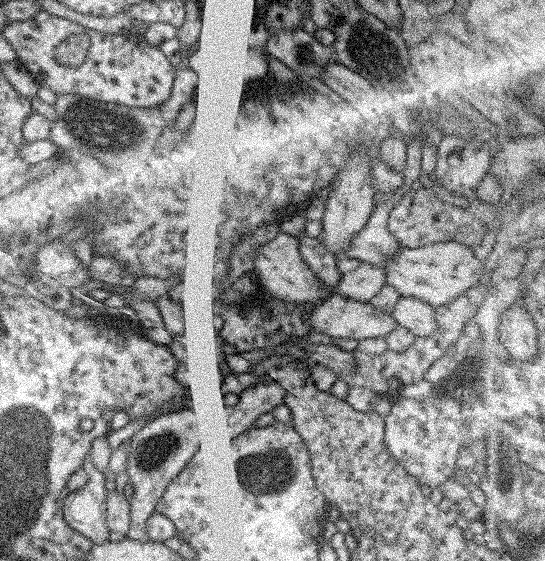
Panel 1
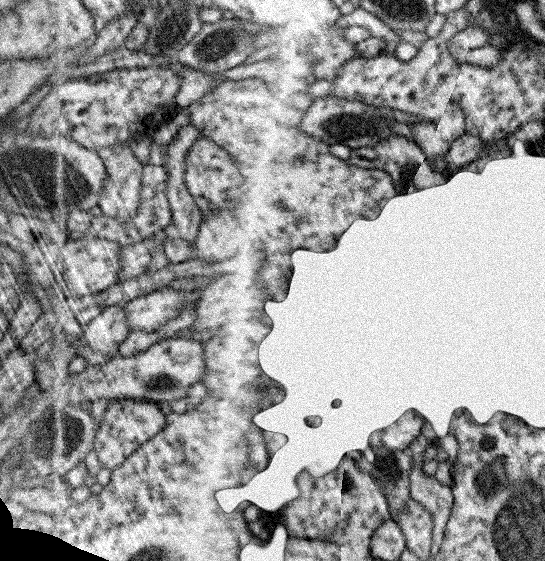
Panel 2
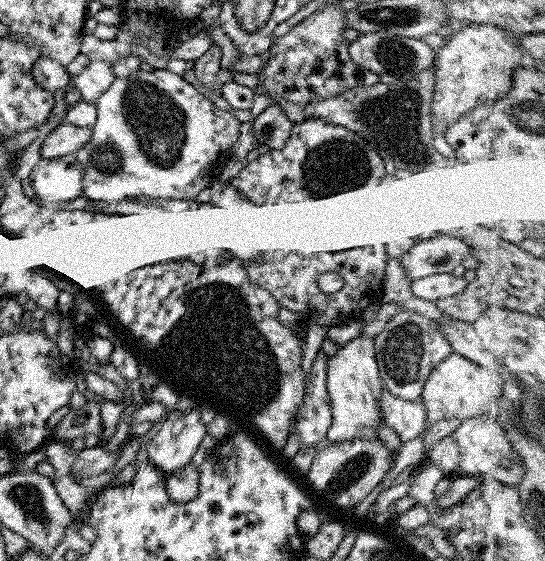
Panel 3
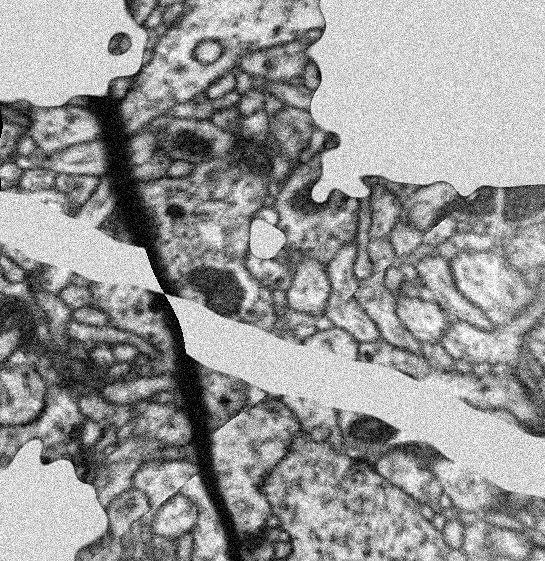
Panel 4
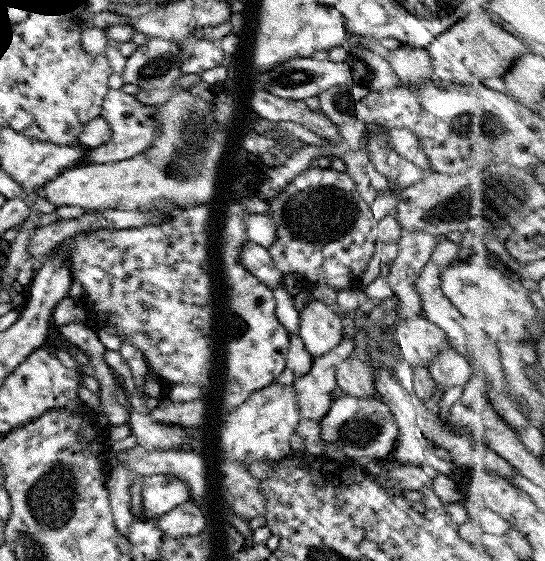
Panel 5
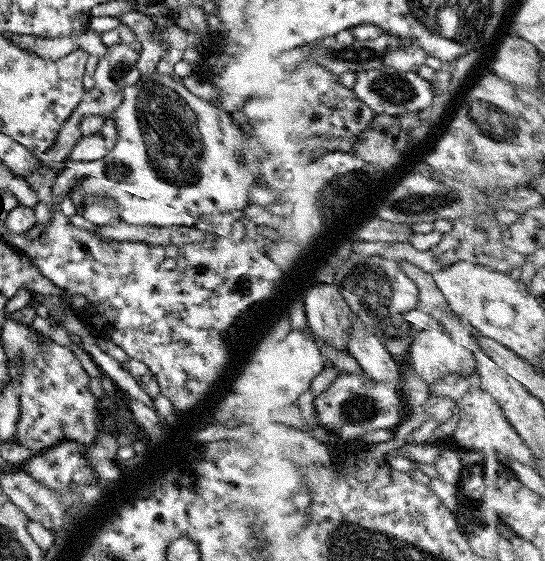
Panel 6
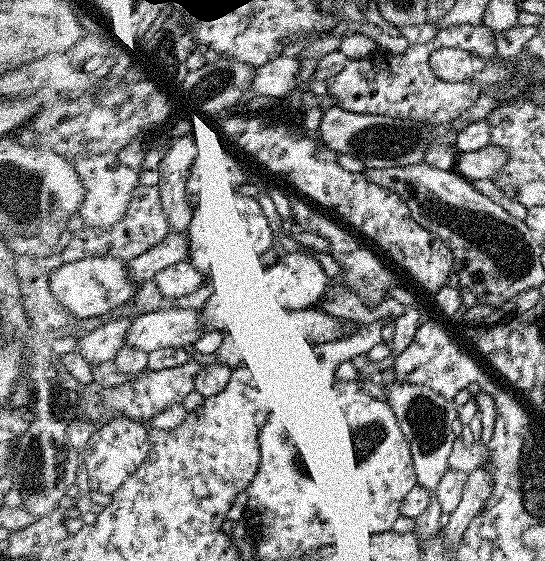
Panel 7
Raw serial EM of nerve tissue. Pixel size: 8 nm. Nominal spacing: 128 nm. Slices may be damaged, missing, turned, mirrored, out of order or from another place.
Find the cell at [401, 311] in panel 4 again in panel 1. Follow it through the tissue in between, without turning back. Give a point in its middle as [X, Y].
[336, 317]

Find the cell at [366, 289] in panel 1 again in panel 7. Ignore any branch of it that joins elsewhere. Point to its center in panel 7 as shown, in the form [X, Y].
[177, 280]

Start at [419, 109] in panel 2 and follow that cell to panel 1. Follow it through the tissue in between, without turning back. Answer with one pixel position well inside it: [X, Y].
[127, 72]

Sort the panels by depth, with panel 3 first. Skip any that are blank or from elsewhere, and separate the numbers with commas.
3, 6, 5, 4, 2, 7, 1

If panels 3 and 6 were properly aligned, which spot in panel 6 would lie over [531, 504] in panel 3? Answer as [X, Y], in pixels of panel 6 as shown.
[531, 481]

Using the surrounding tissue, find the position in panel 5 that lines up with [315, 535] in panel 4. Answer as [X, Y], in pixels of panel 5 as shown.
[297, 534]

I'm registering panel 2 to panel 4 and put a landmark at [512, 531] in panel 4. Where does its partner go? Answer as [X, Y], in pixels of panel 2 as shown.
[25, 483]

